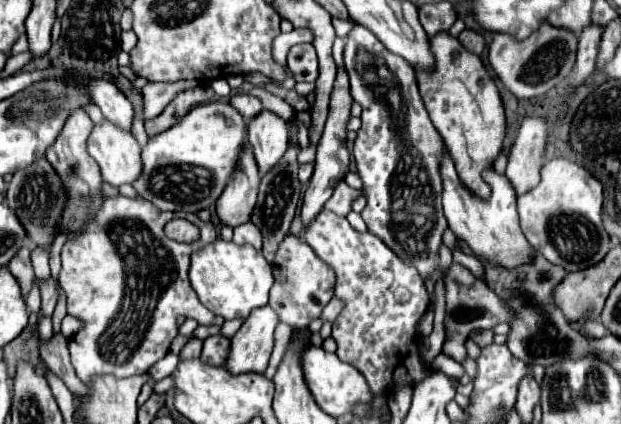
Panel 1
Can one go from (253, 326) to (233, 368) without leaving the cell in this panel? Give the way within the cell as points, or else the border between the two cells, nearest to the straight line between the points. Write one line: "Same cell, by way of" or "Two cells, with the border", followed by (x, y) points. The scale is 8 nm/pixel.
Same cell, by way of (244, 340)

